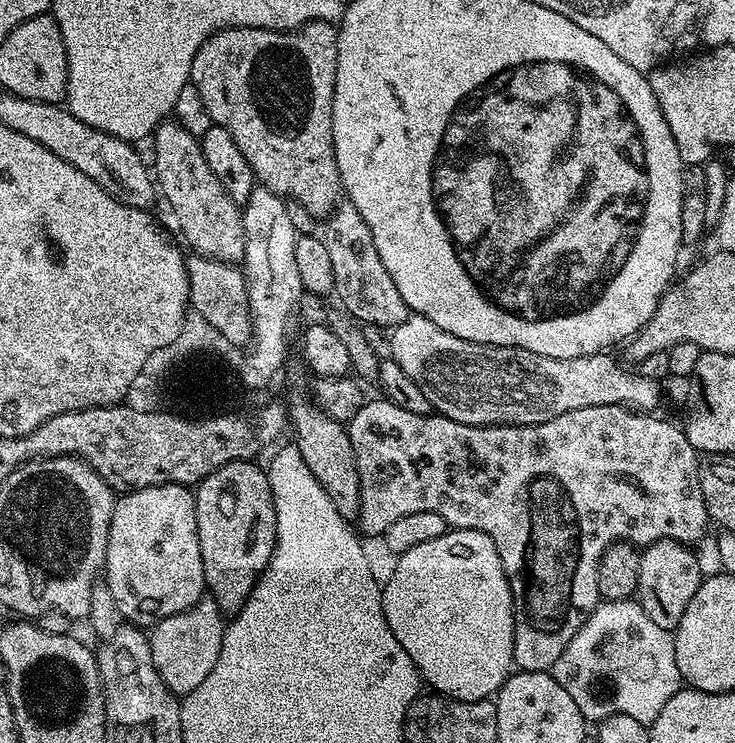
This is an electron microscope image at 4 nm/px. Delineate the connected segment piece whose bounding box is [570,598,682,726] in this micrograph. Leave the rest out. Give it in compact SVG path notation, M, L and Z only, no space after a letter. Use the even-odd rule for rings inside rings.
M635 599L620 600L620 636L608 644L600 644L600 640L592 640L592 644L584 644L584 664L592 664L592 668L580 668L580 680L572 684L570 698L580 707L580 712L586 718L600 718L605 715L604 700L596 687L608 683L612 687L613 713L621 712L645 726L651 726L658 718L662 706L676 692L680 691L682 681L678 662L676 661L676 642L673 633L662 630L662 626L654 626L650 618L642 610ZM592 648L592 652L588 652ZM604 648L604 652L600 652ZM608 652L612 652L612 668L596 668L596 660L608 660Z

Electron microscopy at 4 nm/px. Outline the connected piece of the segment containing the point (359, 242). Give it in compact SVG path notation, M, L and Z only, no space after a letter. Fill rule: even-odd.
M341 202L336 205L332 215L323 221L322 239L330 254L335 287L344 299L343 307L357 321L365 325L381 324L386 330L392 330L409 317L408 303L404 301L402 294L398 294L398 286L394 286L390 270L382 266L382 258L378 258L378 246L374 246L370 226L366 226L362 214L358 214L352 203Z

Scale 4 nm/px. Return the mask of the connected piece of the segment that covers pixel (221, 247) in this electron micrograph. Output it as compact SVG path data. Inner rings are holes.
M161 122L157 124L154 133L156 140L156 153L150 156L150 164L154 169L154 179L158 185L158 192L172 203L176 216L180 219L180 228L188 239L193 253L201 256L209 256L215 260L226 260L229 262L240 262L244 259L244 218L241 205L234 203L226 194L222 182L210 170L206 154L202 150L200 140L194 133L186 129L179 122Z

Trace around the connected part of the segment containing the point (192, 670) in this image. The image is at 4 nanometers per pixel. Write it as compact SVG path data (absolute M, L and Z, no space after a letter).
M211 598L200 599L186 610L170 614L170 618L162 618L157 624L151 625L148 645L152 651L152 661L173 696L188 696L198 690L202 682L206 682L210 670L214 670L214 662L218 662L218 654L222 654L225 627L225 613Z

